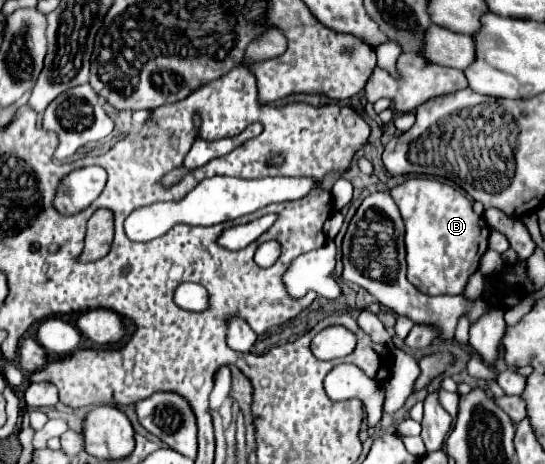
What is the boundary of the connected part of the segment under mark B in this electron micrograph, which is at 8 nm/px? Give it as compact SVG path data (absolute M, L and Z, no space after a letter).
M412 176L390 189L390 195L406 223L408 279L426 295L462 295L488 249L490 229L484 217L474 213L464 193L435 177Z

